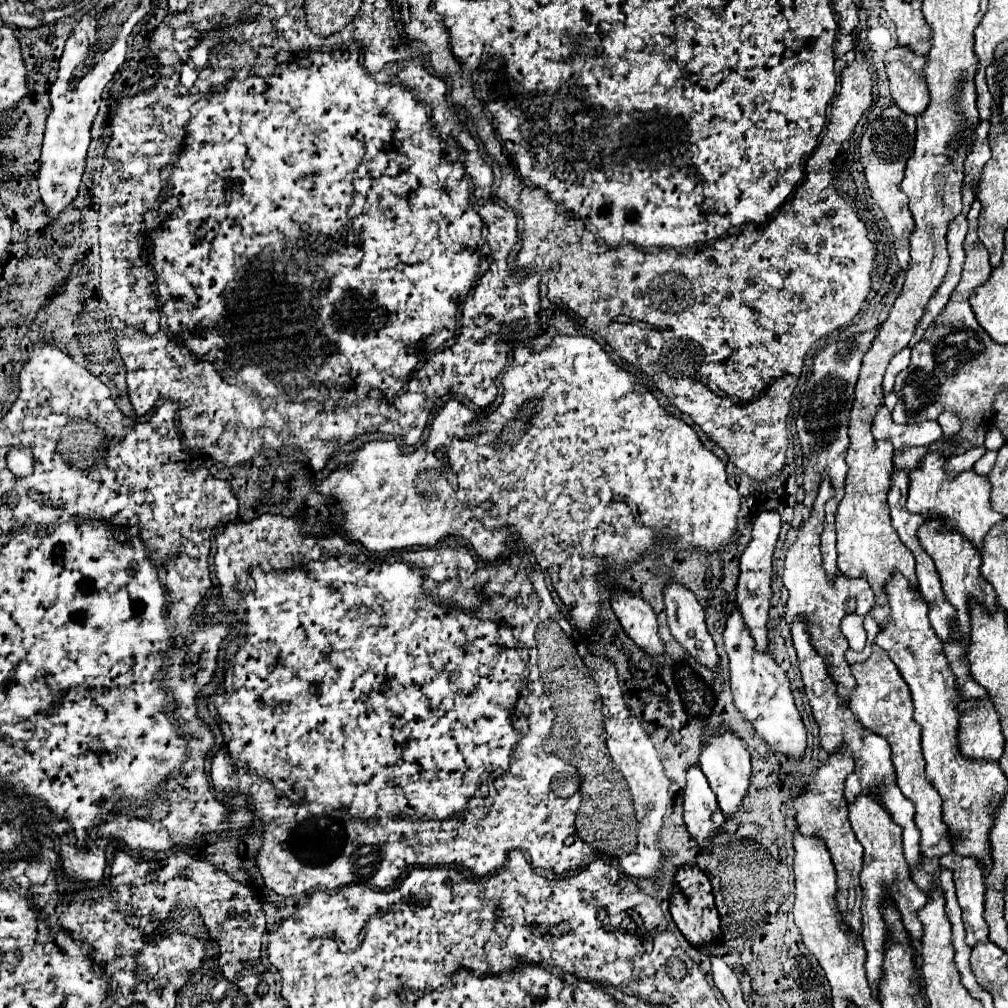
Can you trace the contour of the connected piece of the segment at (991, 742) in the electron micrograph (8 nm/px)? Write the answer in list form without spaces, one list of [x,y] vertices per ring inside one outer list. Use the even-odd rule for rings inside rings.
[[[979,700],[979,704],[961,702],[959,712],[959,752],[967,760],[999,760],[1003,754],[1003,734],[991,700]]]

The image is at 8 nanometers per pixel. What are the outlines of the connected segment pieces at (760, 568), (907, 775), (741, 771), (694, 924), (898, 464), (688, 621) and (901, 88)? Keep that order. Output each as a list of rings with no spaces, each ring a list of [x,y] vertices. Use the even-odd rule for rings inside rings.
[[[761,512],[753,524],[753,538],[747,544],[745,552],[741,554],[741,574],[739,574],[739,590],[737,590],[737,604],[743,614],[745,626],[755,640],[757,652],[767,652],[767,614],[769,614],[769,600],[771,600],[771,566],[773,566],[773,552],[775,542],[779,538],[779,514],[777,512]]]
[[[873,646],[873,654],[863,664],[851,666],[853,676],[857,680],[857,688],[849,700],[849,710],[855,714],[855,718],[871,732],[883,736],[891,746],[891,762],[895,766],[897,774],[897,786],[915,804],[915,824],[921,830],[921,854],[925,858],[941,858],[951,852],[951,838],[949,828],[939,820],[941,816],[941,796],[927,784],[923,772],[923,754],[921,754],[921,728],[913,720],[913,700],[909,694],[909,688],[899,674],[897,666],[891,662],[887,652]]]
[[[721,726],[719,732],[709,732],[705,736],[705,748],[701,750],[701,758],[699,758],[699,768],[703,770],[711,790],[717,796],[719,802],[719,812],[725,814],[727,818],[733,818],[743,800],[749,794],[749,778],[751,778],[751,764],[749,764],[749,752],[745,748],[745,744],[733,734],[729,732],[725,726]]]
[[[691,866],[679,868],[679,872],[675,876],[675,892],[671,894],[671,916],[689,944],[693,944],[693,946],[723,944],[721,920],[717,916],[711,884],[709,884],[709,878],[699,868],[691,868]]]
[[[907,448],[907,452],[901,452],[901,454],[895,454],[893,456],[893,468],[895,470],[907,470],[907,472],[913,472],[917,466],[917,460],[919,456],[923,456],[923,448]]]
[[[669,582],[665,586],[665,612],[667,612],[667,624],[669,624],[669,630],[673,634],[673,638],[699,662],[703,664],[705,668],[709,670],[715,670],[719,666],[719,654],[715,650],[715,642],[713,638],[709,636],[707,632],[707,626],[705,626],[705,610],[703,606],[695,600],[693,592],[689,592],[687,588],[675,584],[675,582]]]
[[[895,46],[885,54],[893,102],[909,116],[923,114],[929,100],[927,84],[923,80],[923,64],[923,56],[915,56],[903,46]]]

